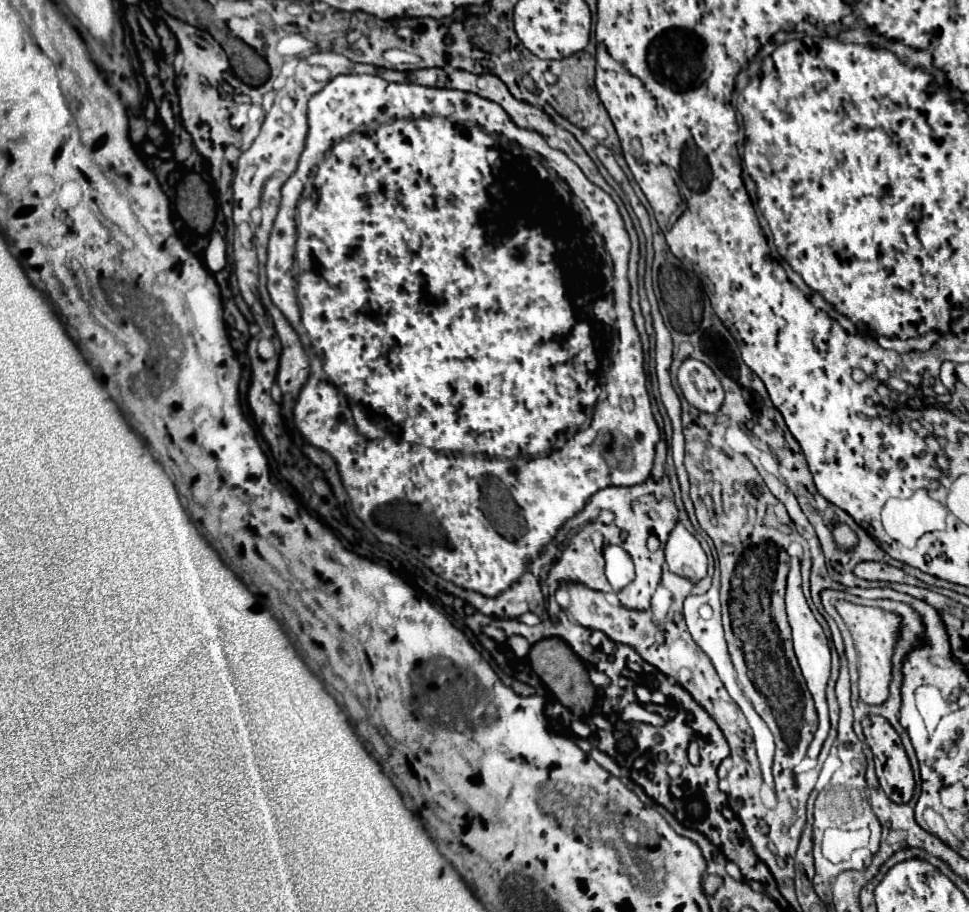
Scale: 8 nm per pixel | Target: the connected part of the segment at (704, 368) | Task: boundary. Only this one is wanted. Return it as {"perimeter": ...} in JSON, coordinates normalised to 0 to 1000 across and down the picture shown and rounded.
{"perimeter":[[[708,394],[700,405],[700,422],[712,444],[727,453],[741,453],[747,442],[747,427],[739,409],[724,396]]]}

